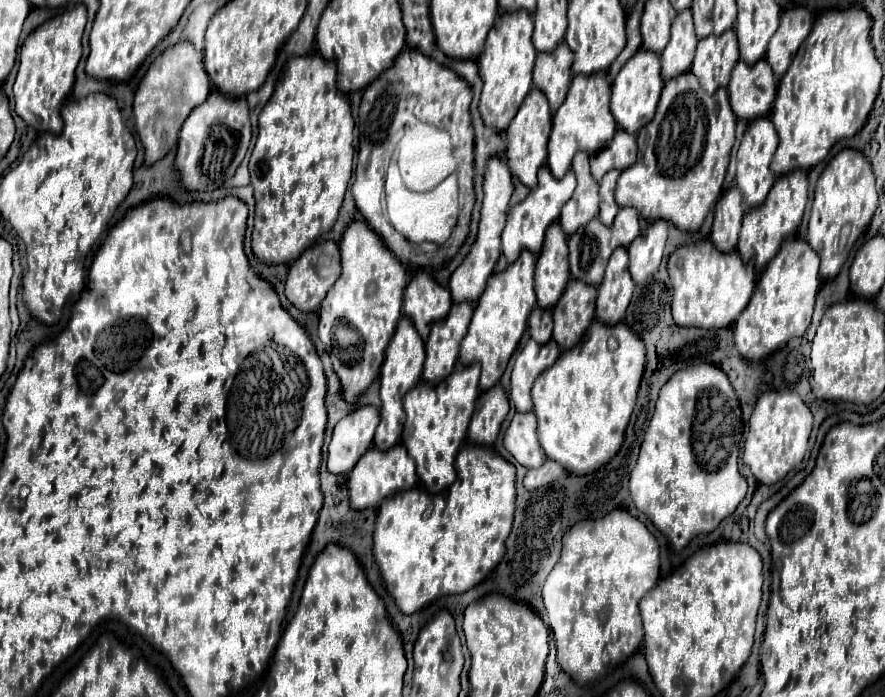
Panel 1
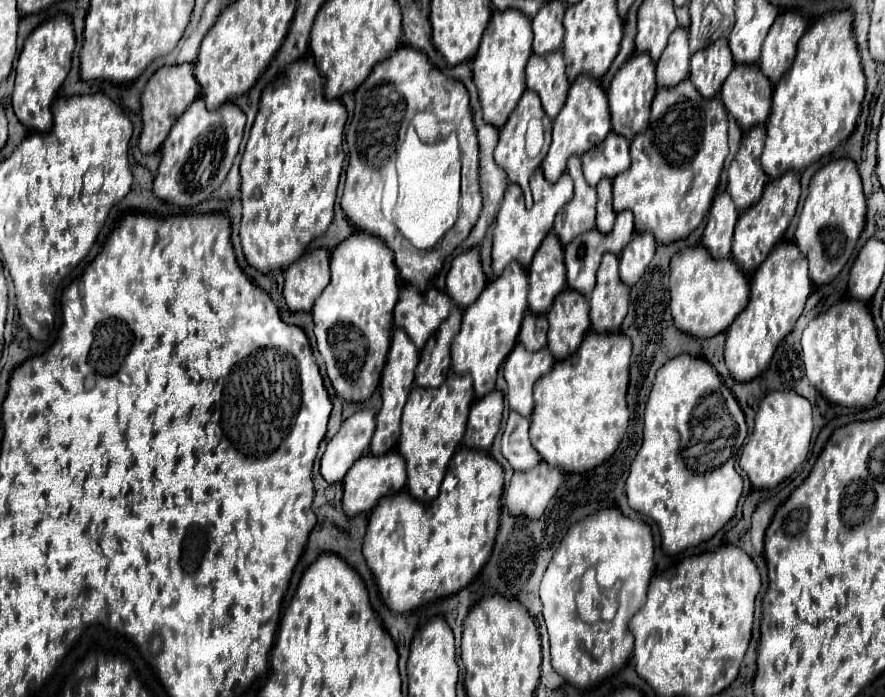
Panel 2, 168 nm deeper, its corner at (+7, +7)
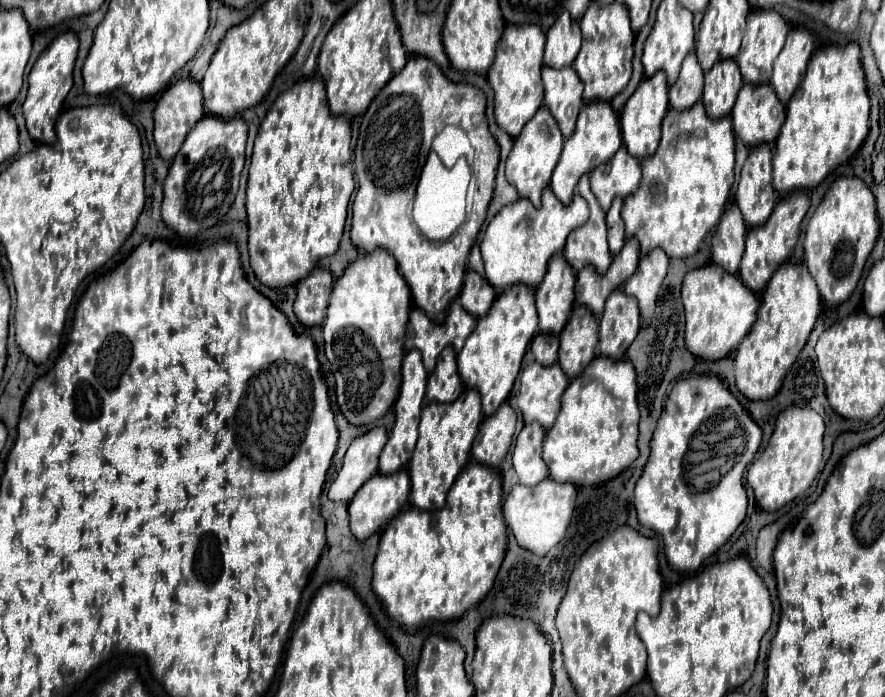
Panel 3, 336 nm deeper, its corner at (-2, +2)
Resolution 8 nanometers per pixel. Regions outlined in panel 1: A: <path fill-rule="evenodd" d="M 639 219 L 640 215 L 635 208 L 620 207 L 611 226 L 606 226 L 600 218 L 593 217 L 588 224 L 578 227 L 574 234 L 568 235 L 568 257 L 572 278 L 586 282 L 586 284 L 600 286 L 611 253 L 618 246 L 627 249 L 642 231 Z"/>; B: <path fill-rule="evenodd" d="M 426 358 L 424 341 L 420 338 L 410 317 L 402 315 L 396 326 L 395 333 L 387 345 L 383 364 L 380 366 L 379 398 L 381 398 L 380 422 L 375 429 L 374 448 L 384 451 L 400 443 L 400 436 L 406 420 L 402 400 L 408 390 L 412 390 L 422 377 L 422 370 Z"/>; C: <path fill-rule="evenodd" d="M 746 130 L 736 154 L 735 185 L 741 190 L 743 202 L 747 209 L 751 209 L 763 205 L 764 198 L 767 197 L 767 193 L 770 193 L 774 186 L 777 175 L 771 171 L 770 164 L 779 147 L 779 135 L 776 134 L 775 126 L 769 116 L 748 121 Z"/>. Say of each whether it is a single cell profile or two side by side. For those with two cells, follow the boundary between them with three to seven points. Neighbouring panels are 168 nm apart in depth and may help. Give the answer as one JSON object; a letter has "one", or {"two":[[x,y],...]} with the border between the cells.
{"A":"one","B":"one","C":"one"}

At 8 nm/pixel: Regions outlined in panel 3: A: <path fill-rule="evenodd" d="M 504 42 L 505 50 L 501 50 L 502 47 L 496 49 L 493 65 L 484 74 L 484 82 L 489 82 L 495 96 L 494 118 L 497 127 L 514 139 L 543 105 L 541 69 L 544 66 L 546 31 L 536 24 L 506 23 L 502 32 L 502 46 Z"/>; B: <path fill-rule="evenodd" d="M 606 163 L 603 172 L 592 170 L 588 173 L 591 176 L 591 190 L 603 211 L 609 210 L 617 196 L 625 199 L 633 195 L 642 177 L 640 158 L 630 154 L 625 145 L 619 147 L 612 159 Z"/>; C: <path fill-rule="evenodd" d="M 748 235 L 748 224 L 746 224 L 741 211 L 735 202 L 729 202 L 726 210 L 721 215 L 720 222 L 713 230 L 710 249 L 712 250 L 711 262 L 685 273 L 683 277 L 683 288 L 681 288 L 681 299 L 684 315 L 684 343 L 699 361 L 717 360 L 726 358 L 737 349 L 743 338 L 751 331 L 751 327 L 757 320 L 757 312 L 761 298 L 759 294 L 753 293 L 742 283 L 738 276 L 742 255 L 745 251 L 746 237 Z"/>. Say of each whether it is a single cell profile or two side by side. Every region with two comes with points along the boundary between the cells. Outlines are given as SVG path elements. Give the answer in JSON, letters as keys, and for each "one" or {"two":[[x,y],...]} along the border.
{"A":"one","B":"one","C":{"two":[[711,263],[721,265],[727,271],[737,275]]}}

